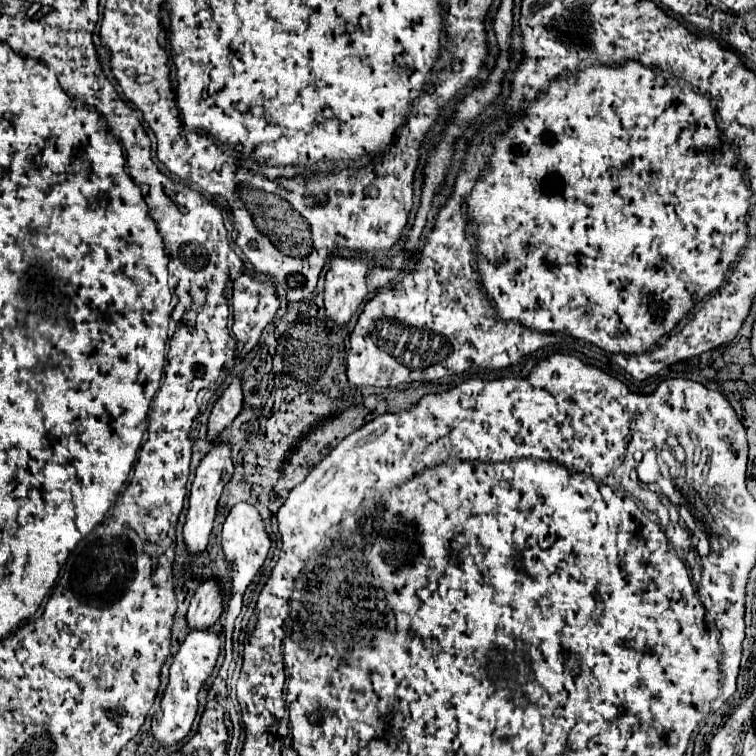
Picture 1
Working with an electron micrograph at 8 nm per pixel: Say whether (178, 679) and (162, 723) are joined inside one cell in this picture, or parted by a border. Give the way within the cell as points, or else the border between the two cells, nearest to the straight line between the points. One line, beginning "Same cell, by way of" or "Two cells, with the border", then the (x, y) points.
Same cell, by way of (167, 711), (164, 721)

